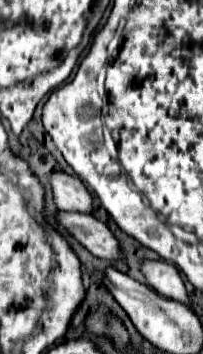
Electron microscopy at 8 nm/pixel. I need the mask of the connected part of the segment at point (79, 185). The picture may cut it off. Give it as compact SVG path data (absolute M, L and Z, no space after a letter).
M62 171L50 173L50 187L54 193L54 203L62 211L92 211L92 197L78 177L68 177Z

